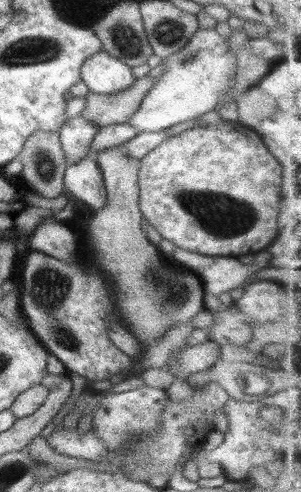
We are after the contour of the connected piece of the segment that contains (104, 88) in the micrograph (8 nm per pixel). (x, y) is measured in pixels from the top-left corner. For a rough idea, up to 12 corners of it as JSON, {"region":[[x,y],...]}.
{"region":[[103,50],[79,77],[88,92],[119,93],[134,81],[125,62]]}

